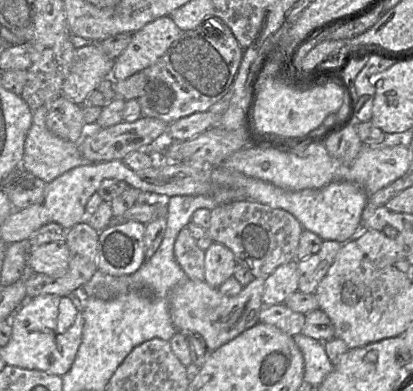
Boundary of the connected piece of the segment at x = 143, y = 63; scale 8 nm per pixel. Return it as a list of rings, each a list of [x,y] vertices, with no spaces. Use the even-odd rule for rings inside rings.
[[[169,16],[157,18],[132,33],[126,49],[114,60],[111,78],[121,81],[153,65],[182,31]]]

